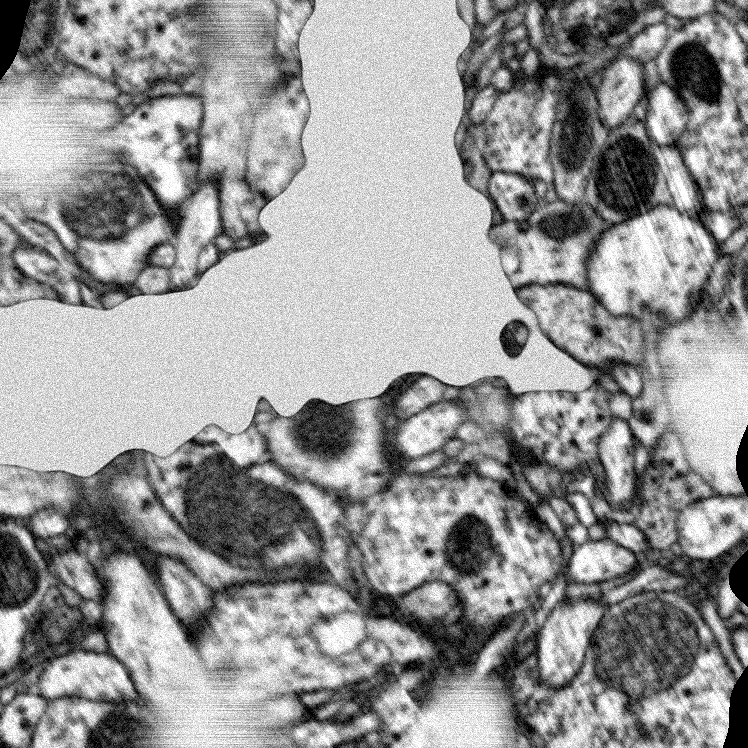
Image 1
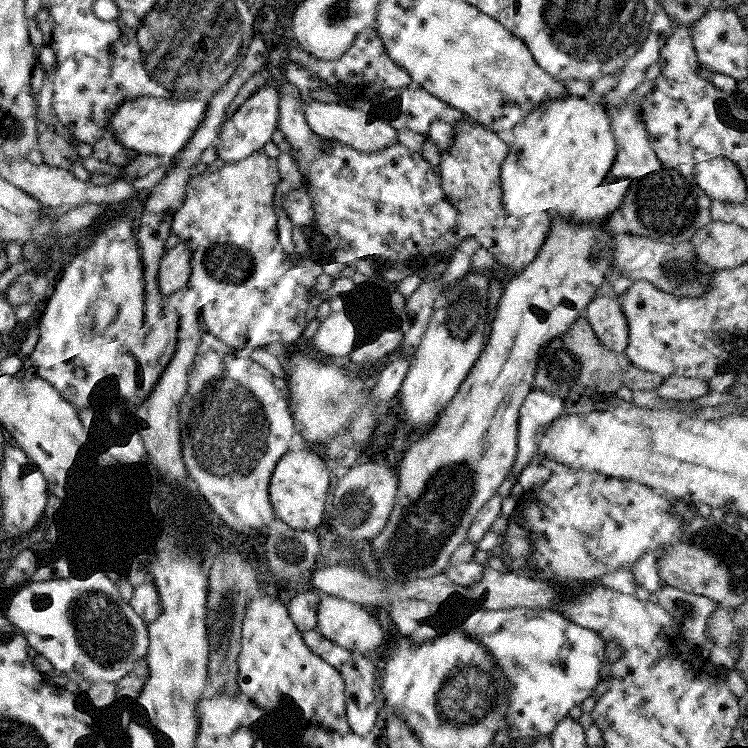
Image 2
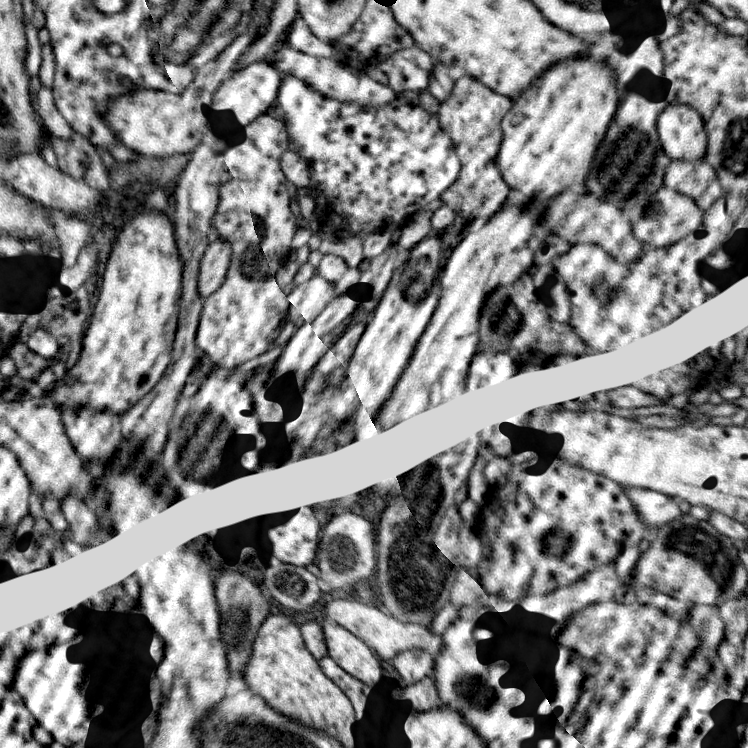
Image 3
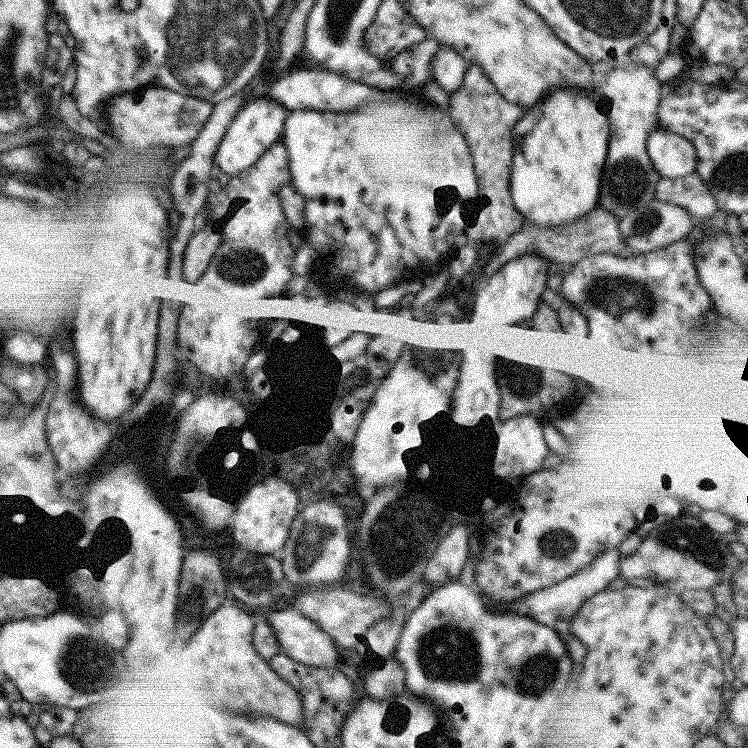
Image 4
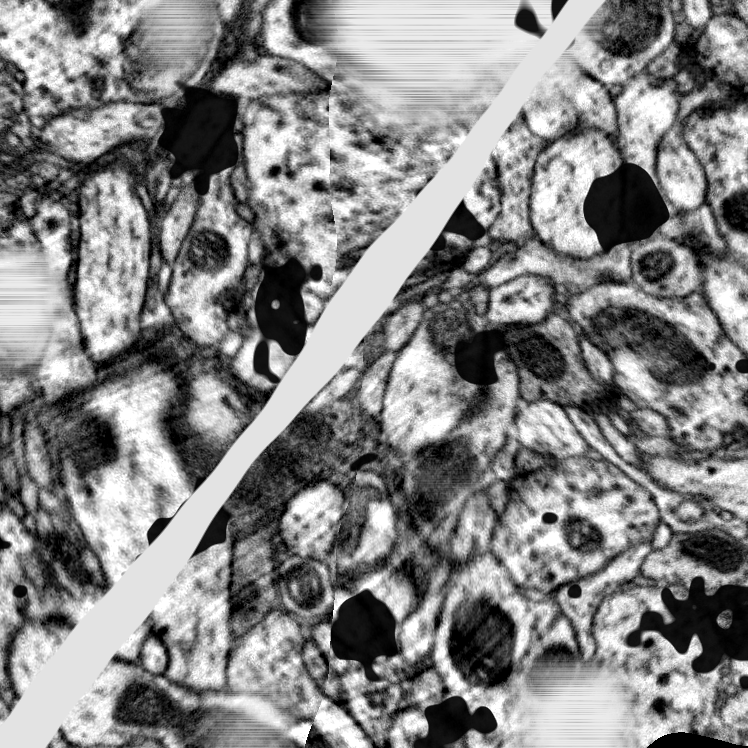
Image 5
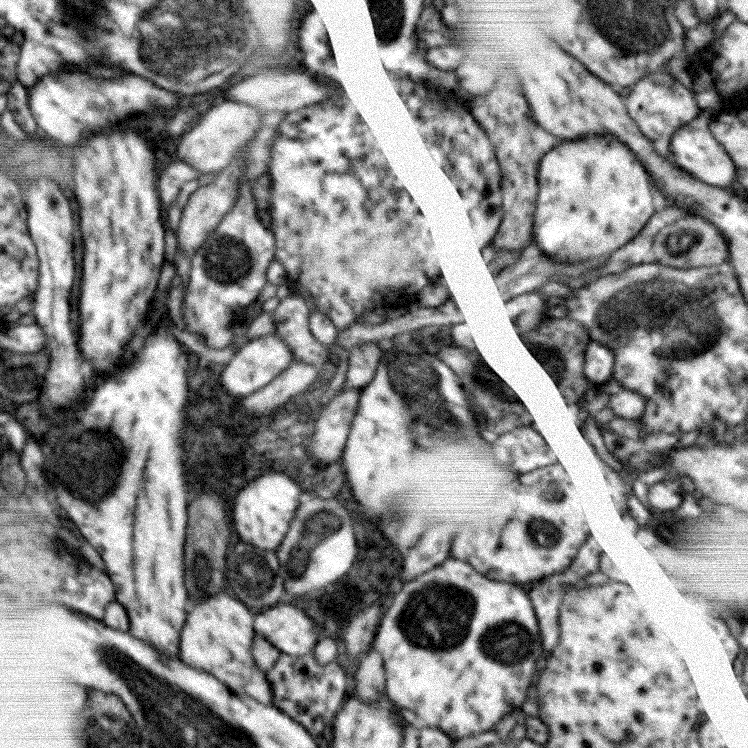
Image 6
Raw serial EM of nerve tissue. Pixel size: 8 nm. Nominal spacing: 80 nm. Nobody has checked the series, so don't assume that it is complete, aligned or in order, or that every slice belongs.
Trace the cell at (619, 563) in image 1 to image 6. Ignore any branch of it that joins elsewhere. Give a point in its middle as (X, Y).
(219, 137)

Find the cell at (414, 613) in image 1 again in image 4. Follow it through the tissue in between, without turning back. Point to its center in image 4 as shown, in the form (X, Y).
(202, 247)

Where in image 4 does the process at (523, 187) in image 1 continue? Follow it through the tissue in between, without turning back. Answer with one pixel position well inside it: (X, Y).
(575, 326)

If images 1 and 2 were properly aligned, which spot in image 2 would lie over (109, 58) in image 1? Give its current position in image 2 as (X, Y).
(632, 744)

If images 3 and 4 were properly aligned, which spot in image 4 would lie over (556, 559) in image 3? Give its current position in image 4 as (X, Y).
(561, 558)

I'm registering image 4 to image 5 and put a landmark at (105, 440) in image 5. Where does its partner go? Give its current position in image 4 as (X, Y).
(117, 490)

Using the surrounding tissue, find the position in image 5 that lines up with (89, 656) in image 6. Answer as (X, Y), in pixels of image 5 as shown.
(123, 711)

